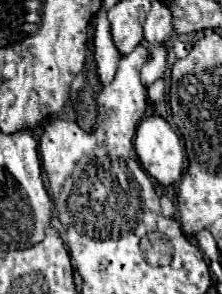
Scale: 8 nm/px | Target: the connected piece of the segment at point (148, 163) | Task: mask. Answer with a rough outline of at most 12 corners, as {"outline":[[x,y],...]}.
{"outline":[[158,115],[142,119],[134,147],[162,185],[180,181],[184,149]]}

